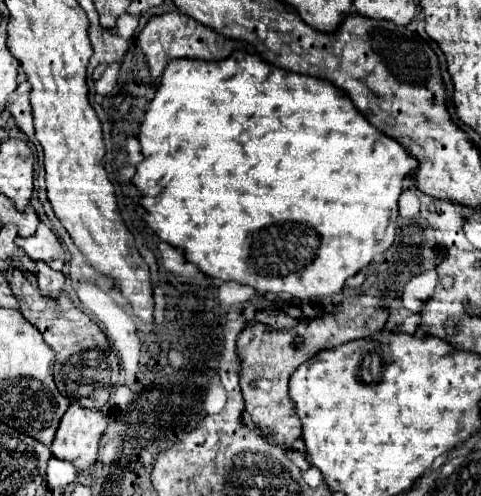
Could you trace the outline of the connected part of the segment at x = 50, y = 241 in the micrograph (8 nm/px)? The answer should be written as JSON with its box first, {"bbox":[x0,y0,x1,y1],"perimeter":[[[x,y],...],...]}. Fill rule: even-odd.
{"bbox":[16,224,64,270],"perimeter":[[[40,224],[36,234],[28,236],[28,238],[18,238],[16,244],[32,260],[42,260],[52,270],[62,270],[64,268],[64,248],[60,246],[58,236],[46,224]]]}

